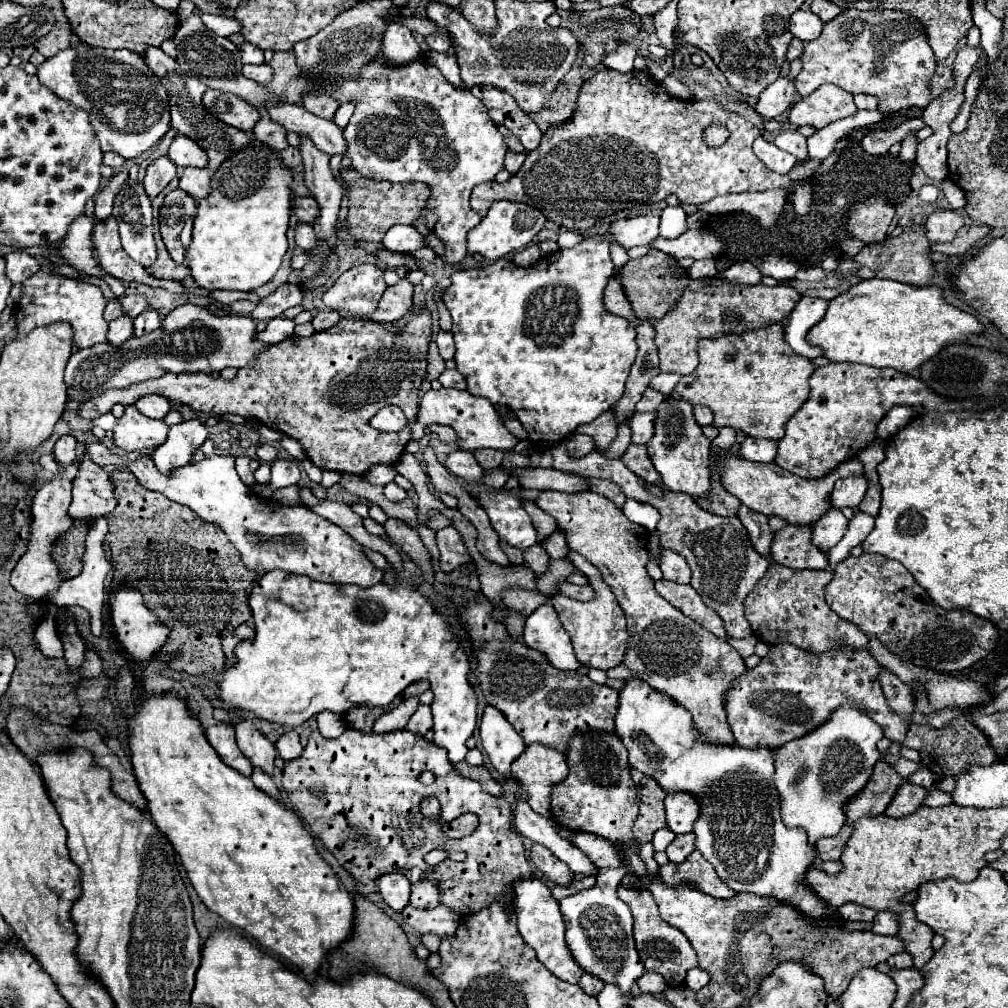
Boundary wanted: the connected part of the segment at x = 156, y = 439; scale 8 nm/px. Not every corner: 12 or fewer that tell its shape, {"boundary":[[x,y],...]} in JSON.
{"boundary":[[127,406],[115,426],[115,444],[127,452],[167,440],[163,420]]}

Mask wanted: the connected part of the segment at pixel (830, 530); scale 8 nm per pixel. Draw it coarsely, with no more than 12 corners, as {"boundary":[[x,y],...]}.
{"boundary":[[829,508],[813,526],[811,542],[829,552],[845,536],[847,518]]}

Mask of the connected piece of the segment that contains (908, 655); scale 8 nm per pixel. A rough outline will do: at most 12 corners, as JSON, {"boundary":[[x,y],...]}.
{"boundary":[[849,556],[833,612],[901,660],[963,670],[999,640],[931,602],[901,562]]}

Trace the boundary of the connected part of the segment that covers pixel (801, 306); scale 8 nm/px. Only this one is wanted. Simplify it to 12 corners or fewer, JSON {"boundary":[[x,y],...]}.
{"boundary":[[801,298],[785,322],[785,340],[797,354],[823,356],[807,344],[811,326],[823,320],[829,302]]}

